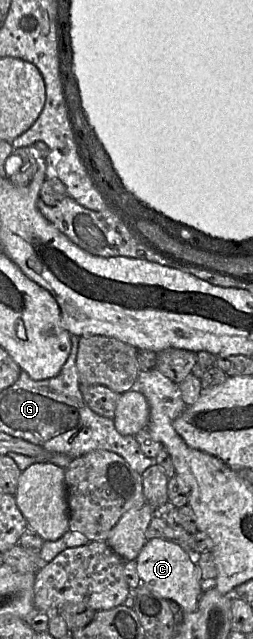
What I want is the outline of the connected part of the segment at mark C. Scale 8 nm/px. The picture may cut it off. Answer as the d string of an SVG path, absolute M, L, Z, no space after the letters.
M161 538L148 540L137 557L136 571L142 584L157 596L178 603L183 614L197 609L203 578L198 565L179 545Z

